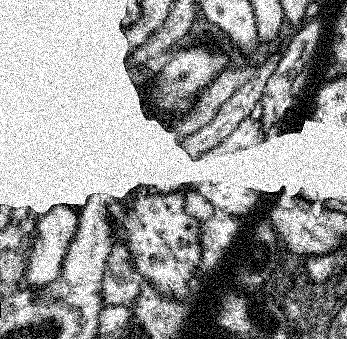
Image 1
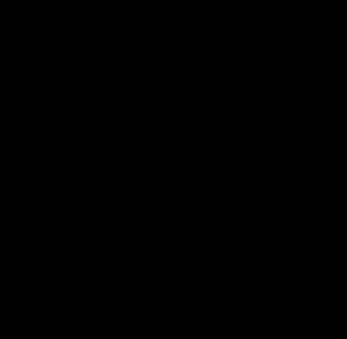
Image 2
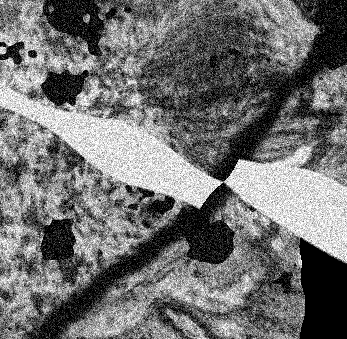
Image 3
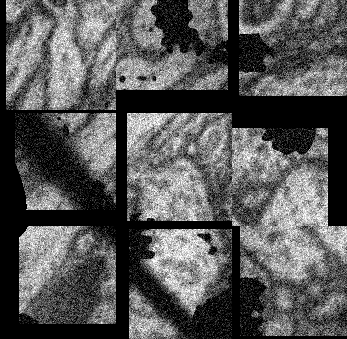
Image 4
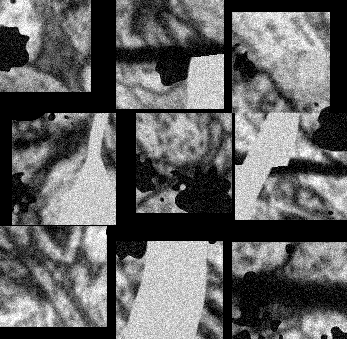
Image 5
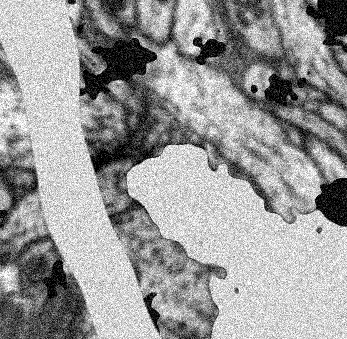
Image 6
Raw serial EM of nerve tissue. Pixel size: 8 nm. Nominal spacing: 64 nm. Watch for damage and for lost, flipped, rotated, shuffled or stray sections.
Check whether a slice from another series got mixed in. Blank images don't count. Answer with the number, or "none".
3

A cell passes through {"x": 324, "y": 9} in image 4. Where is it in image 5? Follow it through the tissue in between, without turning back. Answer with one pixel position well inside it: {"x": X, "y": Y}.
{"x": 0, "y": 238}

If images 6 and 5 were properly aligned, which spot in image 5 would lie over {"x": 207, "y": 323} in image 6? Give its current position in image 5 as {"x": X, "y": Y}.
{"x": 147, "y": 73}

